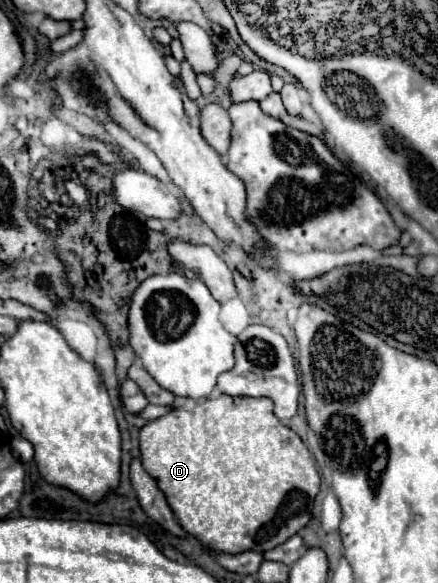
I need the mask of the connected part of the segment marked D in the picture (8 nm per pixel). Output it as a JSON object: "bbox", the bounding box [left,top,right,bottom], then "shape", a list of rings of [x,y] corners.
{"bbox":[139,395,319,553],"shape":[[[219,395],[217,399],[207,399],[203,403],[197,403],[193,411],[185,411],[185,409],[175,409],[155,421],[149,421],[147,425],[143,425],[139,429],[139,449],[141,449],[141,463],[145,467],[145,471],[157,481],[159,489],[165,493],[177,521],[181,523],[181,527],[199,537],[205,545],[209,545],[211,549],[219,549],[225,553],[239,553],[243,549],[251,549],[255,545],[255,551],[263,553],[267,549],[273,549],[277,545],[281,545],[283,541],[287,541],[291,535],[295,535],[301,527],[307,525],[307,521],[311,519],[311,505],[315,495],[319,493],[319,473],[315,469],[315,459],[309,453],[309,449],[305,447],[305,443],[301,441],[301,437],[291,431],[289,427],[285,427],[275,415],[273,415],[273,401],[267,397],[229,397],[229,395]]]}

